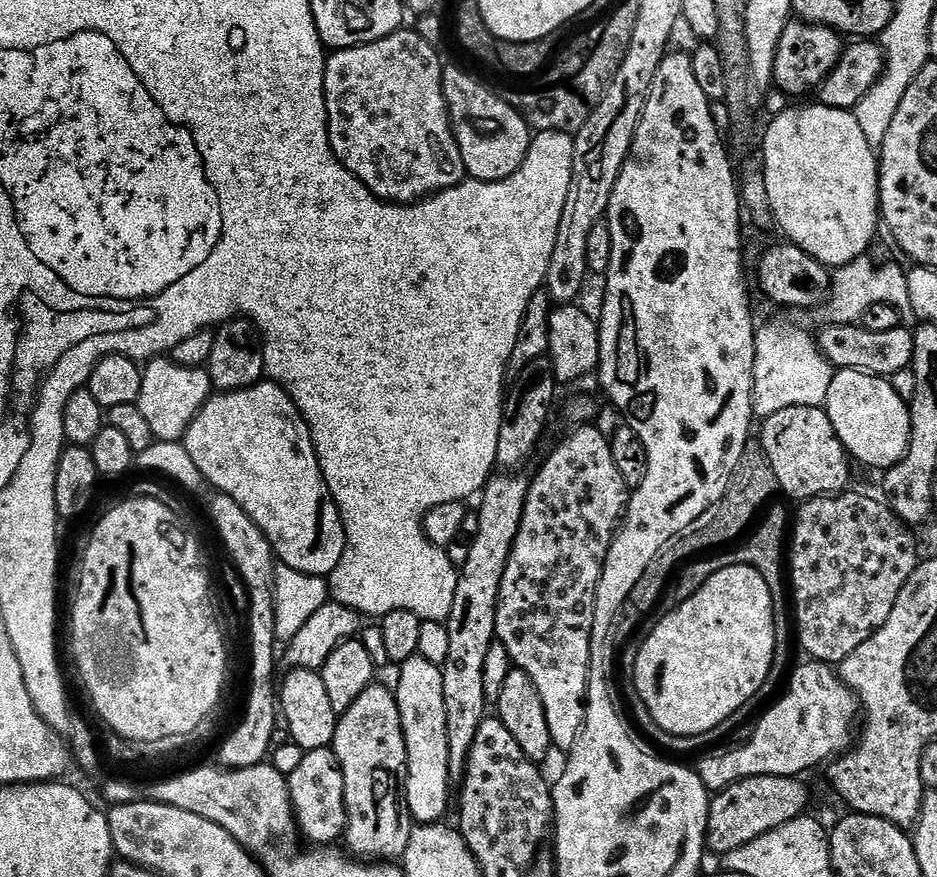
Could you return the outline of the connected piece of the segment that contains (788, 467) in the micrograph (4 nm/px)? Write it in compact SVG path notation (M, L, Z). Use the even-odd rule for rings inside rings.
M790 406L764 418L762 426L758 443L768 455L770 466L774 466L781 493L793 496L796 502L803 502L816 496L834 496L849 487L850 457L823 407Z

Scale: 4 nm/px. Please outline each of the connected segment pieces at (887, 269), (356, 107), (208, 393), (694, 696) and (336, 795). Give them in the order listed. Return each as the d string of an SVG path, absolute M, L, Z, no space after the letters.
M860 256L838 270L838 275L833 279L830 297L818 314L823 321L822 324L837 327L854 326L863 321L867 310L872 306L889 304L898 310L903 327L915 329L920 319L913 312L907 271L902 270L896 262L873 259L871 256Z
M401 30L392 32L386 38L382 38L373 44L359 44L356 48L341 48L333 51L327 57L324 66L324 97L326 98L326 110L328 111L328 137L334 154L367 186L379 200L387 200L393 204L414 204L437 192L453 188L455 184L462 183L466 178L462 154L458 150L456 135L452 132L452 119L448 116L448 103L444 97L444 68L440 64L440 56L437 49L430 42L422 42L422 38L415 30Z
M153 358L143 365L142 371L142 394L138 394L135 402L138 410L142 410L150 430L154 430L157 442L181 443L194 418L204 409L206 401L214 395L207 367L191 368L182 366L171 358Z
M745 564L726 566L709 578L698 594L661 617L652 633L643 637L638 658L631 665L635 695L646 702L646 710L650 710L656 725L672 736L708 736L715 728L723 729L739 708L760 696L760 687L774 662L776 611L766 578L762 578L758 569Z
M331 747L306 752L298 770L287 775L288 786L292 789L294 807L298 813L298 823L308 836L320 846L332 846L336 839L348 830L348 810L346 806L346 782L342 766Z

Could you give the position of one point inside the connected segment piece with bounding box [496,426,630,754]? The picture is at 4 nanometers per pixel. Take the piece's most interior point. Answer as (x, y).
(575, 505)

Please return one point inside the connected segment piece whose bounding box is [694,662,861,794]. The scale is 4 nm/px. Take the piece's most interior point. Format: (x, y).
(812, 724)

